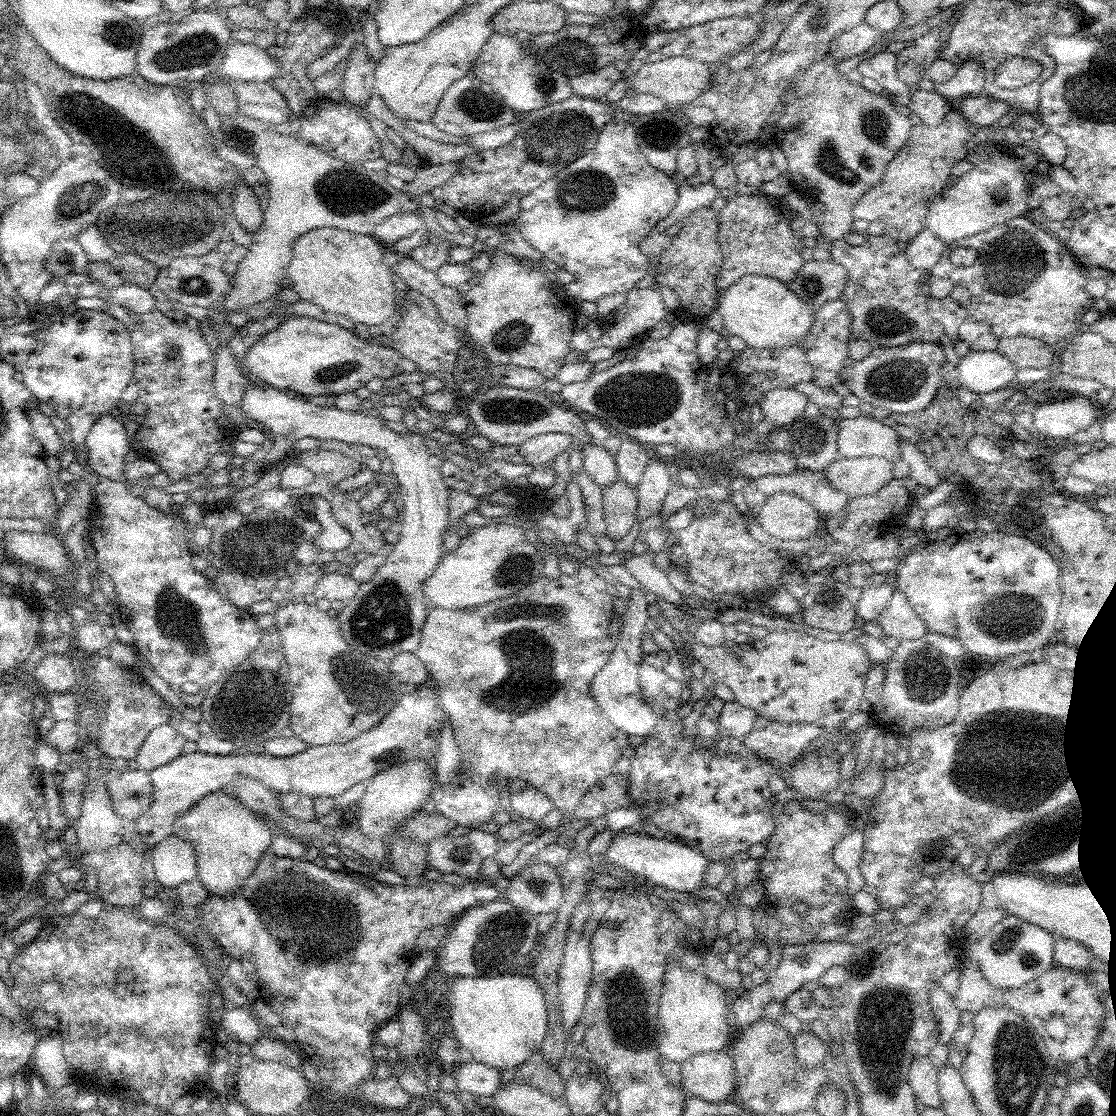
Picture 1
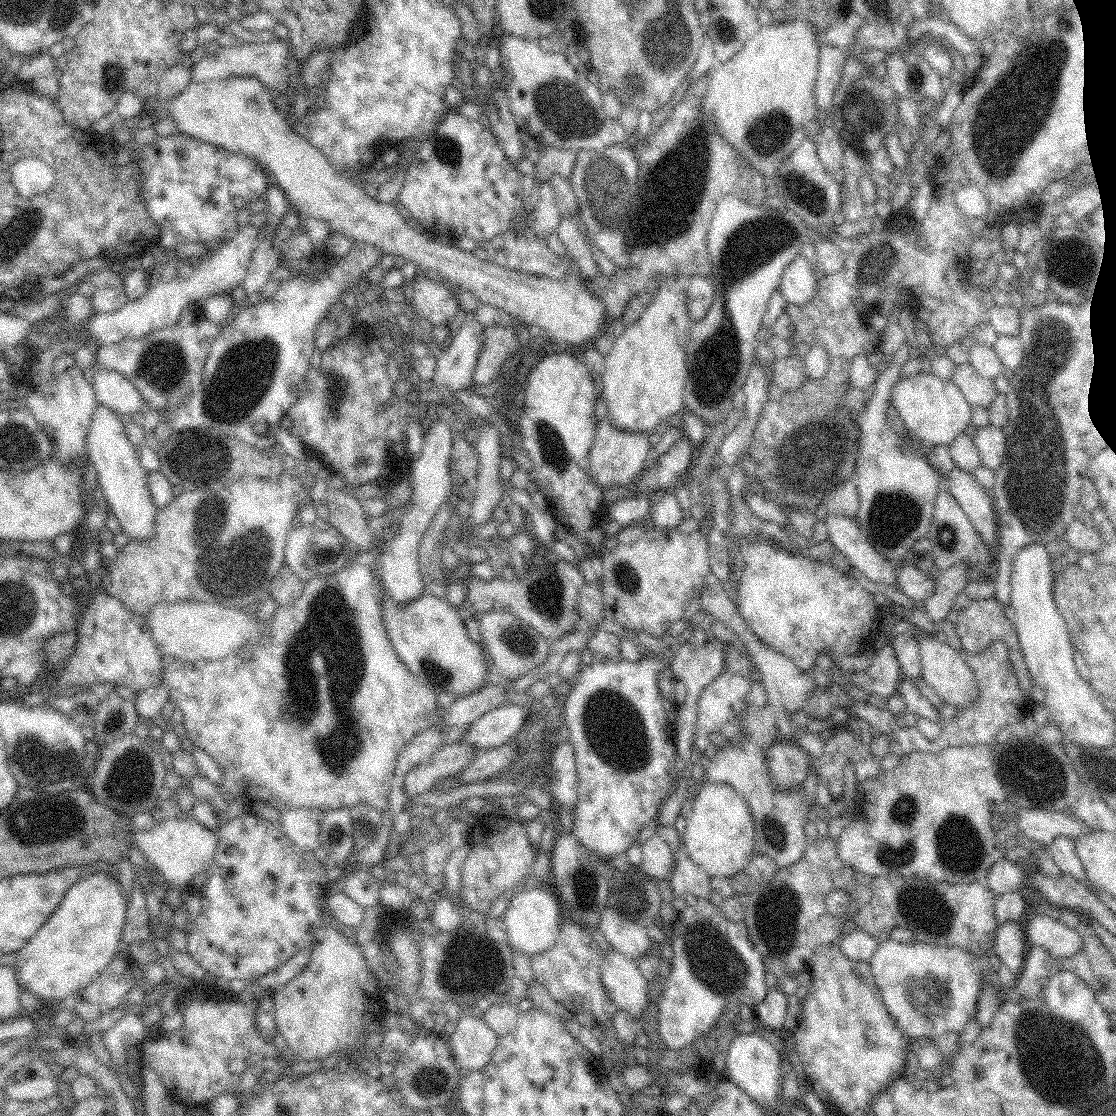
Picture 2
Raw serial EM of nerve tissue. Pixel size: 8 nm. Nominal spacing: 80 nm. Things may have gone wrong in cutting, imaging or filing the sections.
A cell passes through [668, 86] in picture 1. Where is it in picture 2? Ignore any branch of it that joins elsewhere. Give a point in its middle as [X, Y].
[942, 668]

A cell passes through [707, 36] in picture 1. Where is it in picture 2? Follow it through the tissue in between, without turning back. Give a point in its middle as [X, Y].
[1000, 703]

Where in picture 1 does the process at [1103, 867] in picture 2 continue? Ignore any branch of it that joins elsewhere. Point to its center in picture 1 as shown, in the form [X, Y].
[919, 2]

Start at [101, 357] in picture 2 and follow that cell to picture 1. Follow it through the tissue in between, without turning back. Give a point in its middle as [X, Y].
[121, 709]

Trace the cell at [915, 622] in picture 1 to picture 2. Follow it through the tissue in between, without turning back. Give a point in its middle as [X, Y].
[474, 1043]

